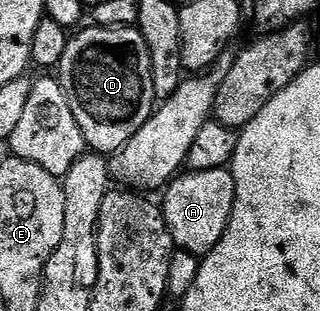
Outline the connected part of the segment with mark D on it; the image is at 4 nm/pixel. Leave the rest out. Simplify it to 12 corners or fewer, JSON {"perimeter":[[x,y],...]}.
{"perimeter":[[91,26],[57,67],[88,147],[123,149],[157,109],[145,36]]}

